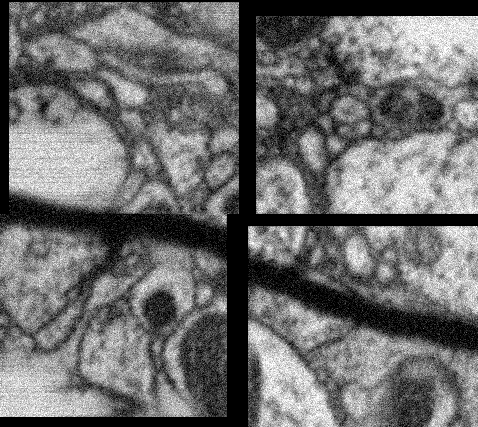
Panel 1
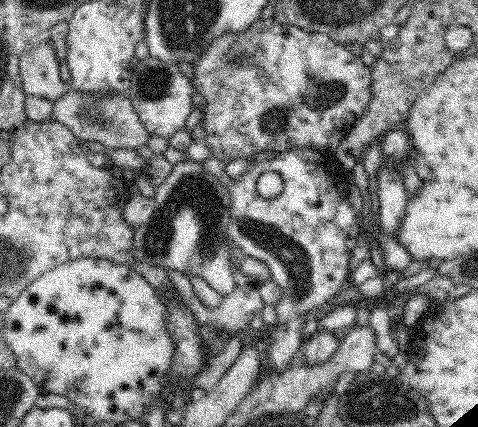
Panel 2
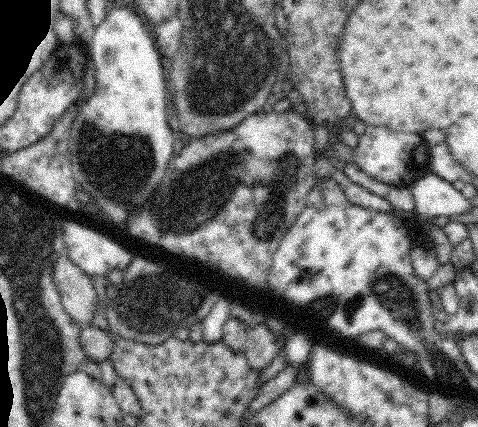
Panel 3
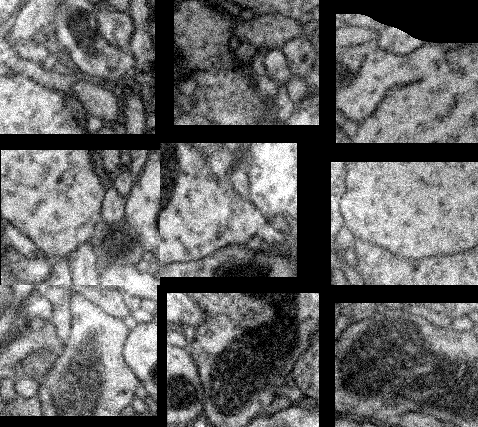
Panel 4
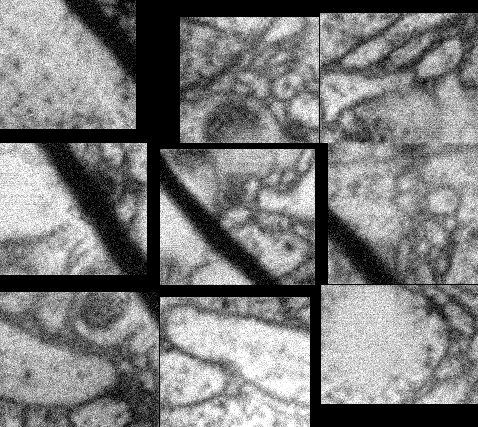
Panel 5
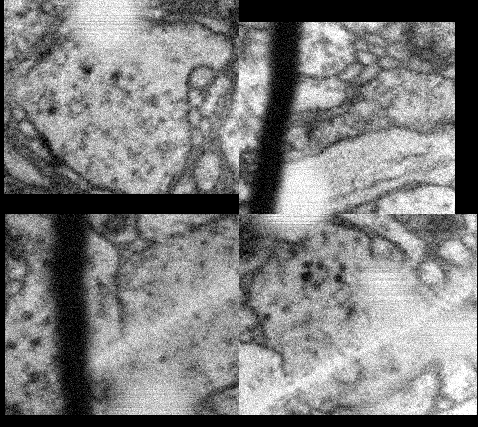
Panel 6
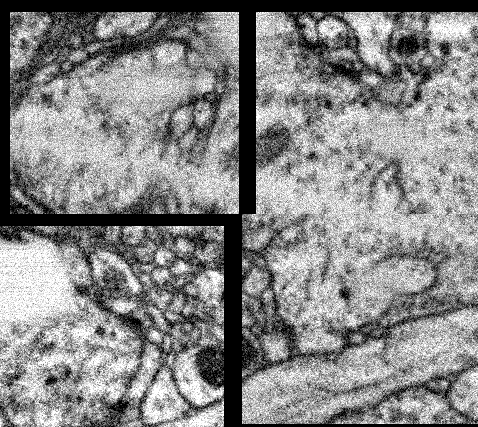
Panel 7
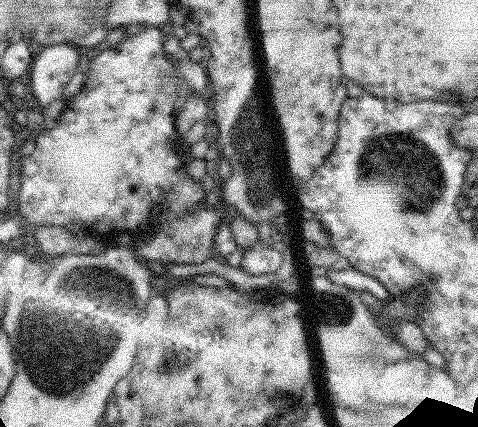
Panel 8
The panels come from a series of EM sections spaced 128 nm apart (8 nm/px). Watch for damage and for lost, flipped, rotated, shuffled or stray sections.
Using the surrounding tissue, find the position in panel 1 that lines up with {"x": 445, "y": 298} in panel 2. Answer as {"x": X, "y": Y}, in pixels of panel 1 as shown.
{"x": 378, "y": 92}

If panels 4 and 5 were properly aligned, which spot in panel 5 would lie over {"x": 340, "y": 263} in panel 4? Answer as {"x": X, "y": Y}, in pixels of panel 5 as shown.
{"x": 293, "y": 32}

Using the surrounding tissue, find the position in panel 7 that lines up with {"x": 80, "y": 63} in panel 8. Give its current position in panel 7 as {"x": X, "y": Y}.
{"x": 139, "y": 29}

